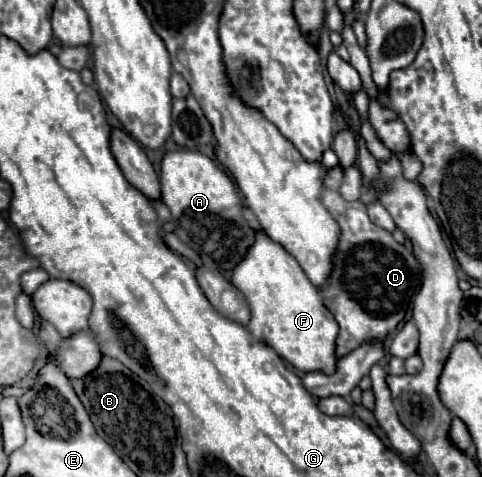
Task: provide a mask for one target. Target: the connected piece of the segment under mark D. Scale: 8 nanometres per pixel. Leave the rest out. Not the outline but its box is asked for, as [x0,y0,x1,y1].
[319,166,421,358]

